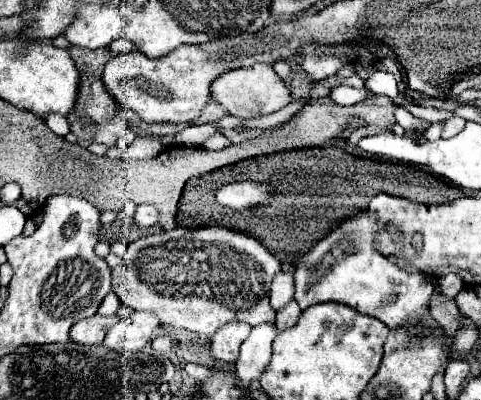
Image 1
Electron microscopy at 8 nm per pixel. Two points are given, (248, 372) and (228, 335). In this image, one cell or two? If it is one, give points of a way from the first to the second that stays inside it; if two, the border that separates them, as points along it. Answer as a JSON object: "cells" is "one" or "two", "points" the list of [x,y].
{"cells":"two","points":[[235,363],[238,360],[240,354],[241,344],[243,344],[243,342],[249,337],[252,327]]}

